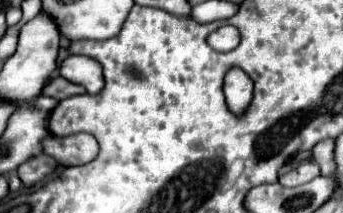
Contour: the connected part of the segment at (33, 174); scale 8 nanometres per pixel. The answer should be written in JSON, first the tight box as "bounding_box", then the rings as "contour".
{"bounding_box":[17,155,59,189],"contour":[[[39,155],[39,157],[33,157],[29,161],[25,161],[17,171],[19,171],[19,177],[23,181],[23,185],[29,189],[33,187],[37,181],[45,179],[47,175],[51,175],[55,169],[59,167],[59,163],[49,157],[49,155]]]}

